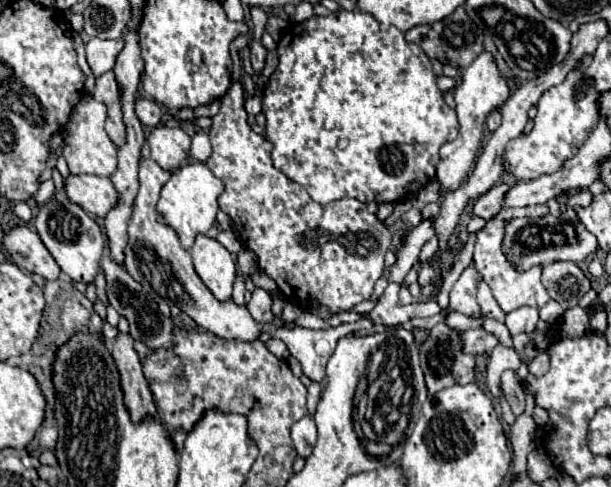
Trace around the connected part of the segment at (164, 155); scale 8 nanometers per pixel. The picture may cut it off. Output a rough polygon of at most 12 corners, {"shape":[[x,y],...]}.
{"shape":[[159,125],[147,143],[151,159],[173,171],[189,159],[181,127]]}

